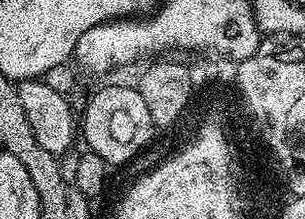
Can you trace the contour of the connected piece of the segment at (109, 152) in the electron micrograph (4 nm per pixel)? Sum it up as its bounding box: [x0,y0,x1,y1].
[78,85,154,167]

